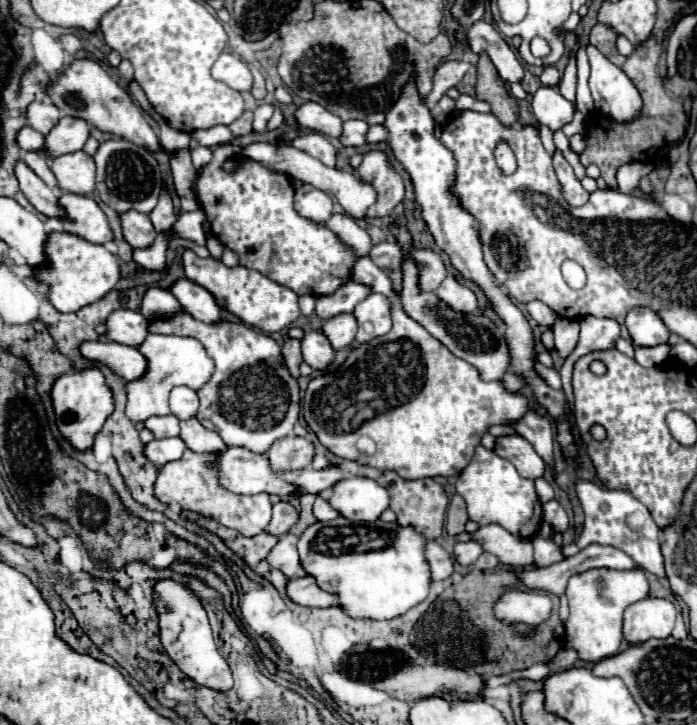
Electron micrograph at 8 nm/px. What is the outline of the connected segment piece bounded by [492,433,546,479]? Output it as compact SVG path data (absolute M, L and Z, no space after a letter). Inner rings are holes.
M518 433L496 437L496 443L494 443L492 451L496 455L512 461L516 471L522 477L526 477L526 479L538 479L538 477L544 475L546 463L534 451L534 447L522 435L518 435Z

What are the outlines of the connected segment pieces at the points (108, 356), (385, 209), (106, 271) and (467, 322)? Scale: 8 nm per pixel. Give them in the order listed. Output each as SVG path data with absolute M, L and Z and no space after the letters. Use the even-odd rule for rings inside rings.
M104 339L82 343L80 355L98 365L106 365L108 369L112 369L116 377L122 377L126 381L134 381L142 377L146 371L146 359L140 355L136 347L108 343Z
M382 151L366 153L358 167L358 175L364 183L372 183L378 193L378 201L366 211L368 217L386 217L404 199L402 177L390 167L388 157Z
M58 231L48 233L44 253L48 255L48 263L44 267L32 267L32 271L38 283L48 285L48 301L60 313L72 313L82 309L84 305L100 301L106 293L114 289L120 279L118 257L104 245L88 243L76 235Z
M404 261L404 287L402 287L402 305L406 313L416 319L428 333L432 333L442 345L446 345L456 357L472 363L480 371L480 379L498 381L510 365L508 345L502 329L498 329L488 317L472 313L456 313L446 307L436 293L424 293L418 287L418 267L412 261Z

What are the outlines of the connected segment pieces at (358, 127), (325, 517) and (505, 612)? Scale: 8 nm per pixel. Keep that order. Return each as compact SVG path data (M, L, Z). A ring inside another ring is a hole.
M358 119L346 121L344 131L340 135L340 143L344 147L360 147L360 145L364 145L366 131L368 131L368 125L364 121L358 121Z
M316 497L314 507L312 507L312 513L314 513L314 517L316 517L318 521L330 521L330 519L340 517L340 513L334 511L334 509L328 505L328 501L322 499L322 497Z
M508 589L494 607L498 619L506 623L526 623L530 627L536 627L546 621L550 617L550 611L552 603L546 603L546 597L542 599L540 591L516 589Z

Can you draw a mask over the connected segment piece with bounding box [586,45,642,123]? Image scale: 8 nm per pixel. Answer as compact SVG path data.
M586 45L586 53L590 61L588 87L596 107L620 123L632 121L642 109L642 99L628 75L610 63L594 45Z

